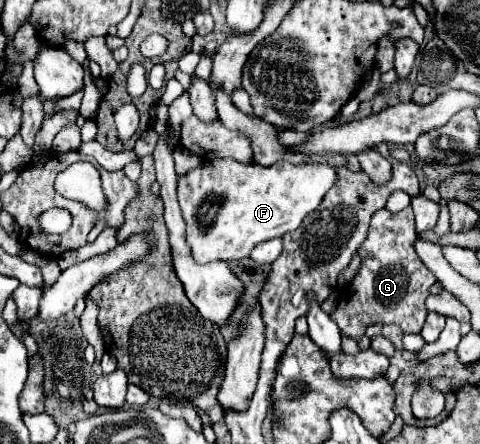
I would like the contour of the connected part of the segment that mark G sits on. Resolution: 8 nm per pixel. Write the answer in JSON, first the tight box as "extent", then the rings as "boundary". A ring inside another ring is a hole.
{"extent":[331,207,437,339],"boundary":[[[411,207],[399,213],[389,213],[387,209],[381,209],[373,215],[369,235],[359,247],[363,263],[349,283],[347,291],[339,299],[337,309],[331,313],[341,333],[359,339],[361,335],[365,335],[365,329],[371,323],[393,323],[399,325],[403,333],[421,333],[427,317],[425,299],[429,297],[431,287],[437,279],[417,257],[413,247],[415,241],[417,231]]]}

